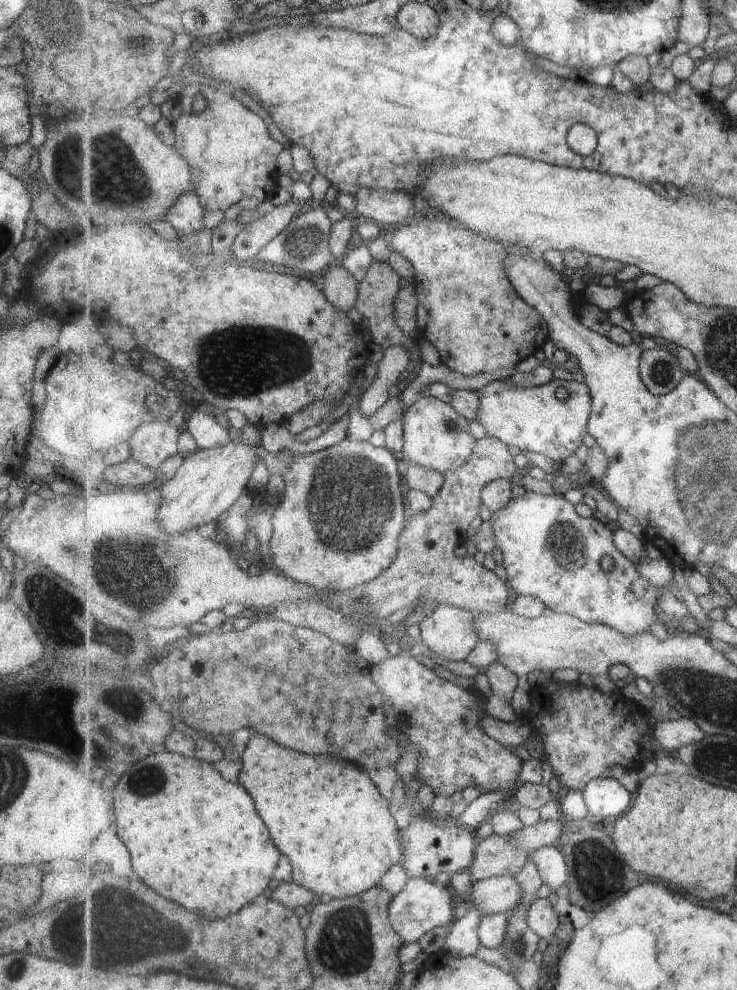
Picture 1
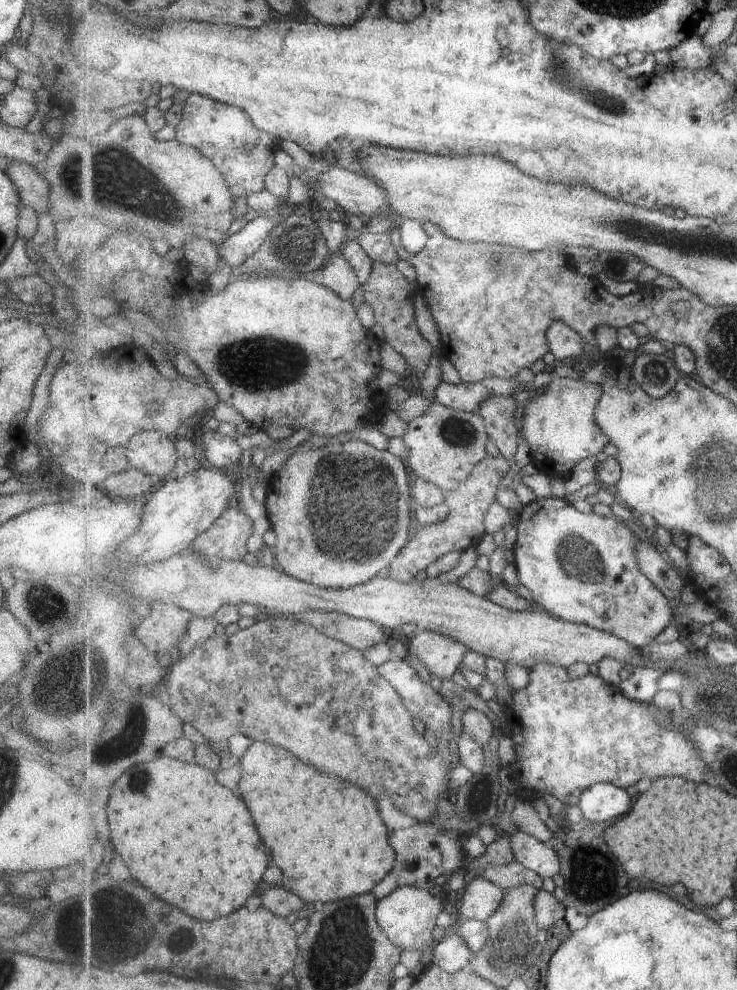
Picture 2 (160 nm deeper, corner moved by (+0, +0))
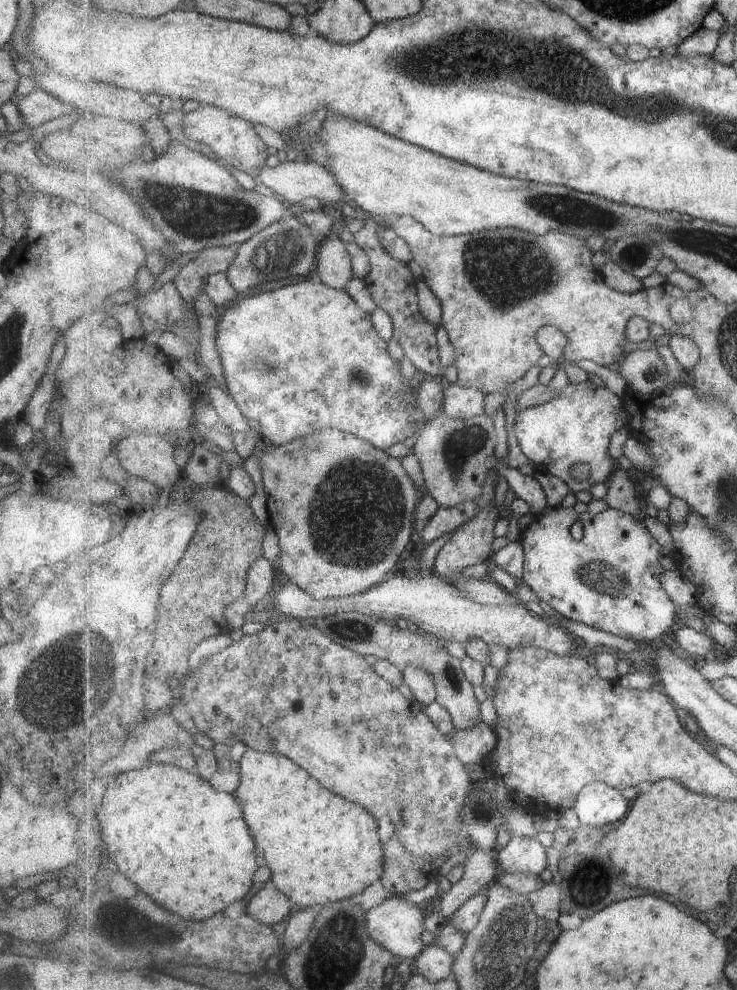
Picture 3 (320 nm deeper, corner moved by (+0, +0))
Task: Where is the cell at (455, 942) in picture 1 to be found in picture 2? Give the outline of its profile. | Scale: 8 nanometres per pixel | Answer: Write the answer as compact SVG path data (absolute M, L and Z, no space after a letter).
M450 931L433 947L431 964L456 973L469 970L474 957L470 946L458 934Z

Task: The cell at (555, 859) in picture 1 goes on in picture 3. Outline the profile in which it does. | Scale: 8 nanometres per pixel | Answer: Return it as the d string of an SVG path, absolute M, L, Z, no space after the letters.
M512 835L508 844L499 849L496 862L498 879L504 873L541 874L549 864L549 856L536 838Z

